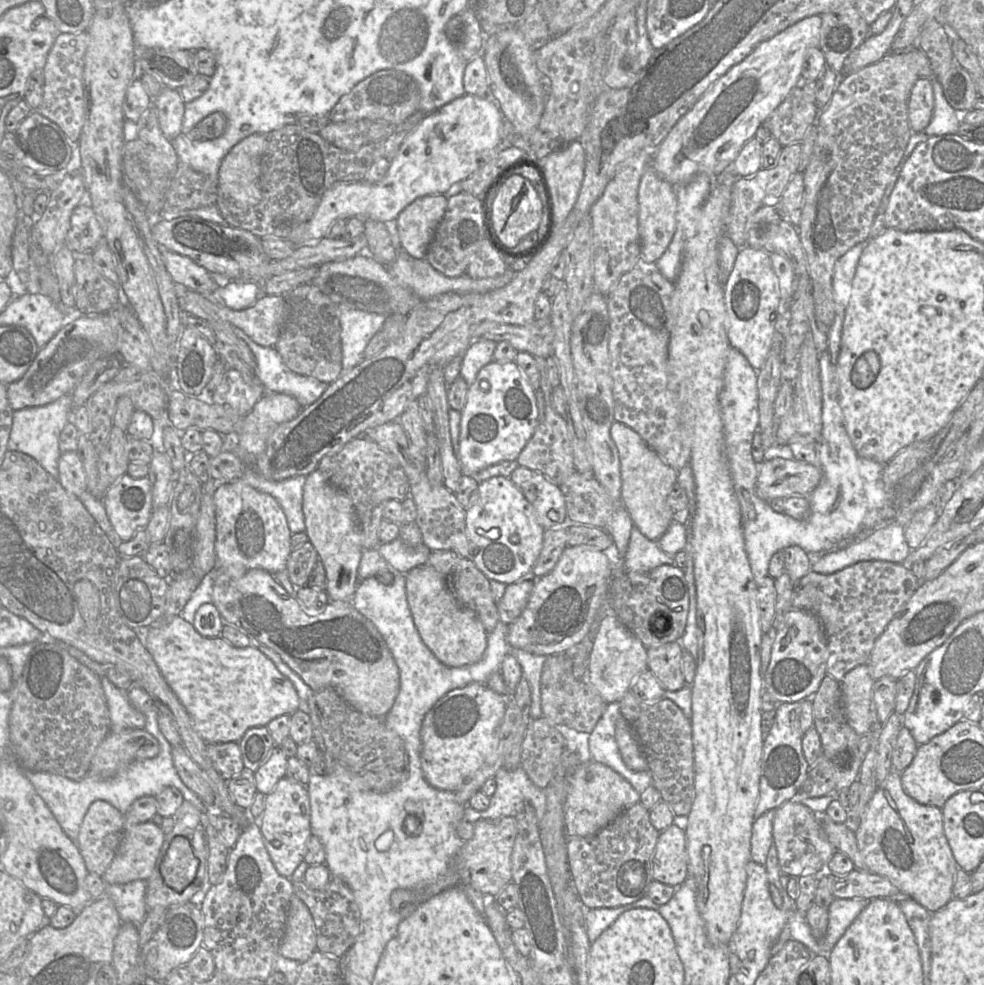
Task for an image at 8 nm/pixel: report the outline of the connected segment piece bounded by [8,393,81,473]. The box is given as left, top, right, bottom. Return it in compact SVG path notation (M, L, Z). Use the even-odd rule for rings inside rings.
M72 393L63 395L52 403L38 407L26 407L14 411L8 450L22 452L34 458L48 473L54 460L61 454L77 451L81 434L72 421Z

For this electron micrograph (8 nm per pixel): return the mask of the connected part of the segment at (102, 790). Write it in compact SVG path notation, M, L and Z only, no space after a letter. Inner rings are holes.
M153 708L149 713L145 714L145 726L144 730L151 734L159 743L159 753L154 758L136 760L130 763L125 769L117 773L111 778L102 779L95 775L86 775L80 781L73 781L64 776L52 774L49 772L36 772L31 770L26 770L23 768L23 773L27 779L34 786L37 794L43 799L47 807L50 809L55 819L61 826L64 833L76 844L79 831L83 822L83 819L90 807L90 805L95 801L106 801L115 807L122 815L125 815L132 803L143 796L156 796L166 787L175 787L177 788L184 801L191 803L199 812L199 817L201 813L207 813L209 815L209 809L207 806L199 799L199 797L190 790L179 777L172 760L172 745L166 740L166 738L161 733L158 726L158 715L159 712L156 708Z

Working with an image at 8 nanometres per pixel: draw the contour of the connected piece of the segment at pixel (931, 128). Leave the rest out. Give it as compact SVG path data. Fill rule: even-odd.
M932 77L931 80L934 93L934 110L931 121L922 132L912 133L904 151L904 155L885 189L884 196L877 210L878 214L886 211L889 197L898 180L900 172L917 145L926 141L930 136L942 136L958 133L962 122L962 114L965 112L959 112L949 105L944 96L941 83L938 81L937 77Z

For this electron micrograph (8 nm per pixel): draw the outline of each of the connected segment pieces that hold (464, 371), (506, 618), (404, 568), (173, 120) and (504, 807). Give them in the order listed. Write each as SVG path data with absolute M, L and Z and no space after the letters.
M485 338L473 341L462 355L460 376L470 387L479 371L494 361L493 354L497 342Z
M533 576L506 585L502 598L497 602L500 621L510 624L524 610L534 586Z
M400 538L388 543L380 543L378 551L391 566L403 574L425 564L432 552L424 543L410 547Z
M164 87L153 99L157 110L160 129L169 141L182 133L182 122L185 112L185 102L179 90Z
M521 766L514 770L503 767L497 771L494 778L497 788L490 798L489 807L486 810L477 811L469 805L464 806L464 816L467 820L476 823L482 819L515 817L527 804L533 806L539 821L543 818L546 811L545 791L529 779Z

